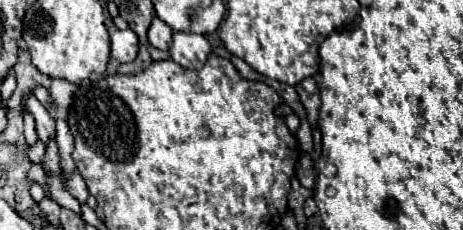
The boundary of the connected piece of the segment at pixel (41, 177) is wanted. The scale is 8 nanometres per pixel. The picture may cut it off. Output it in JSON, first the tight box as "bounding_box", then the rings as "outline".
{"bounding_box":[28,164,52,199],"outline":[[[32,164],[31,165],[31,168],[28,172],[28,178],[32,182],[41,184],[45,190],[46,196],[52,199],[52,197],[49,193],[49,188],[48,188],[47,179],[46,179],[46,173],[42,169],[40,164]]]}

